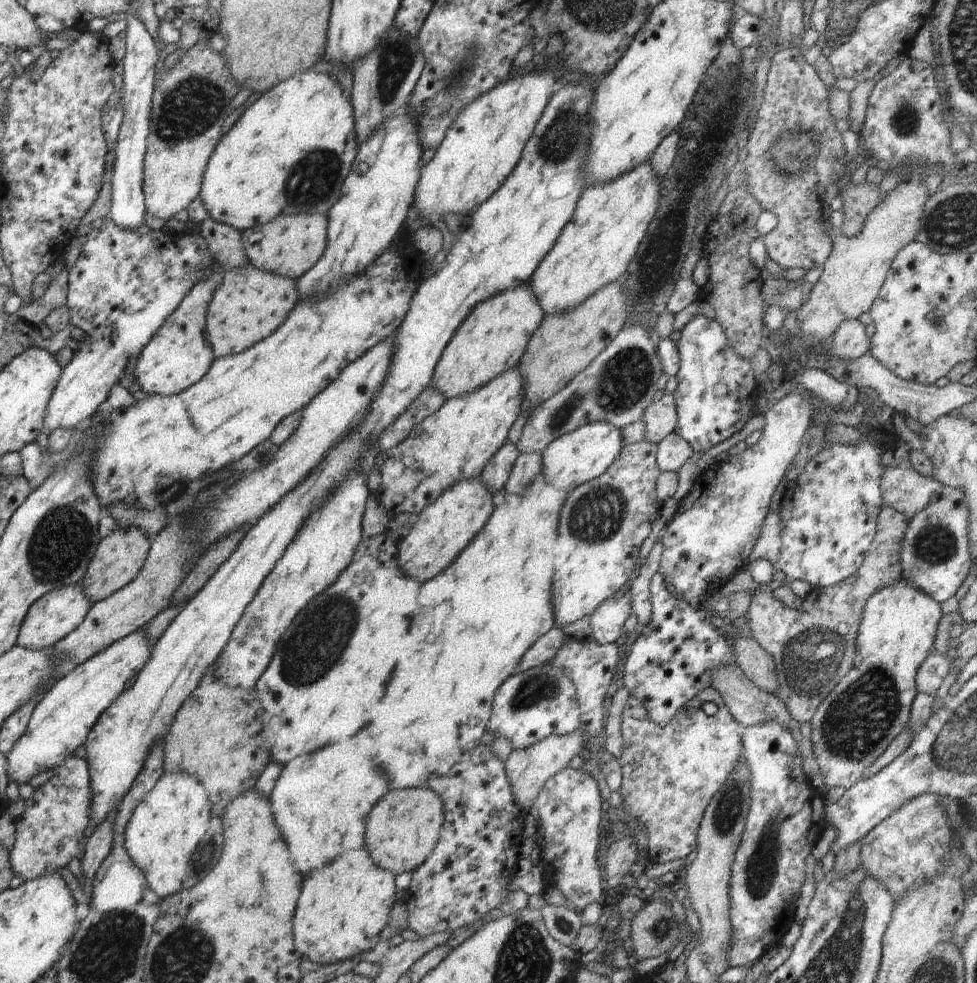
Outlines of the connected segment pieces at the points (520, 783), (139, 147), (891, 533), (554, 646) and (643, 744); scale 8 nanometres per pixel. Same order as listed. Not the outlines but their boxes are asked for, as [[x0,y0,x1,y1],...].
[[505,729,585,810],[108,15,158,230],[747,506,909,722],[517,627,566,672],[618,686,743,864]]

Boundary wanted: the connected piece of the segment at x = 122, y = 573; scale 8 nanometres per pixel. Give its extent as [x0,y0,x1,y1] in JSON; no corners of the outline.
[81,528,151,604]

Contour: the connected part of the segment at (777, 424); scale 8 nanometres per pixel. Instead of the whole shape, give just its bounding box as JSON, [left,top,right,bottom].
[660,386,812,604]

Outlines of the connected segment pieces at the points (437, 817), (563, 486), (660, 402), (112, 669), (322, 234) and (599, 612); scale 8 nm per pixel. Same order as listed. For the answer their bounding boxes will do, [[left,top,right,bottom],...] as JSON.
[[366,786,444,876],[541,421,624,494],[641,393,677,444],[6,629,152,783],[242,213,328,280],[591,591,631,645]]

